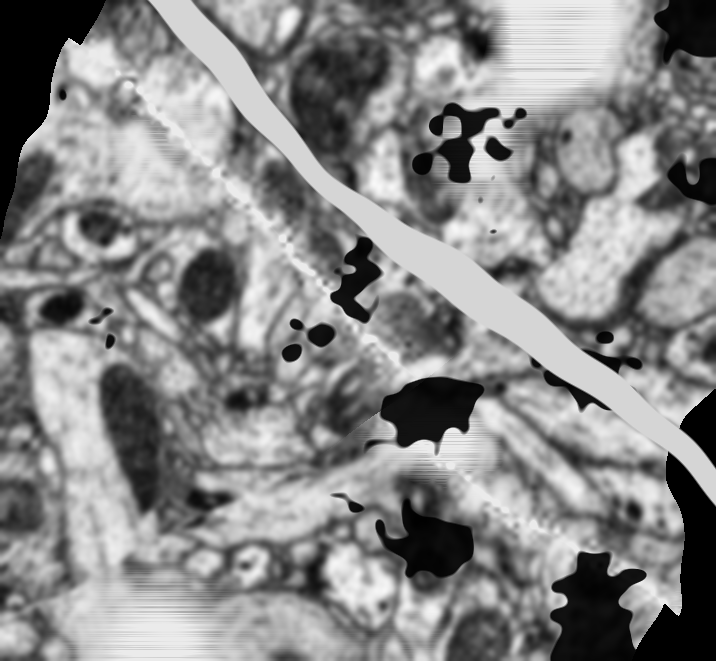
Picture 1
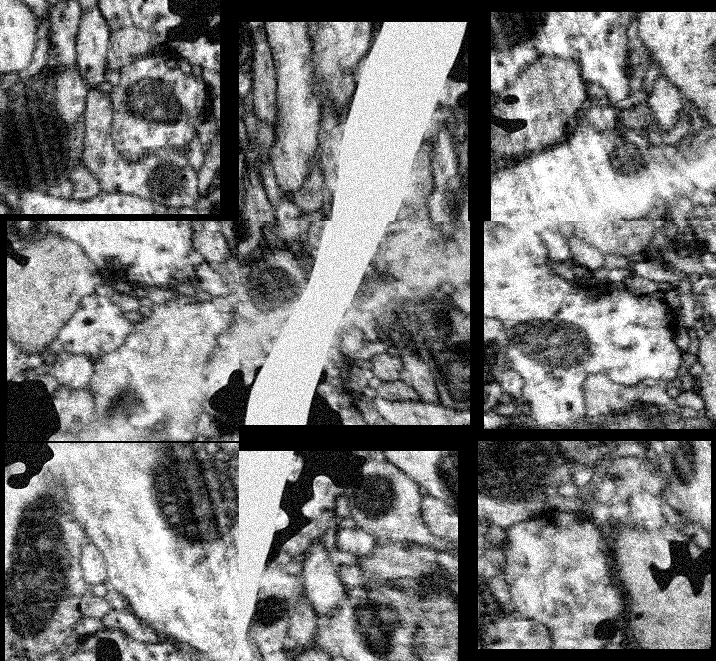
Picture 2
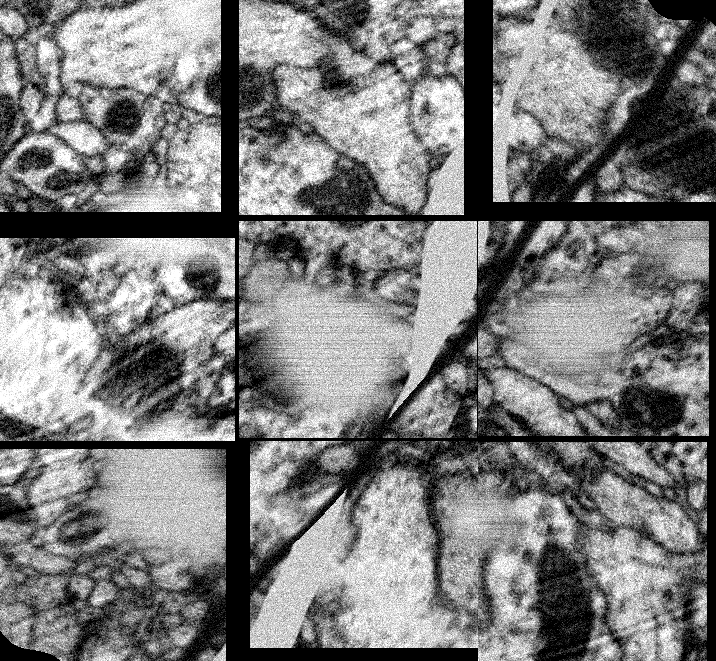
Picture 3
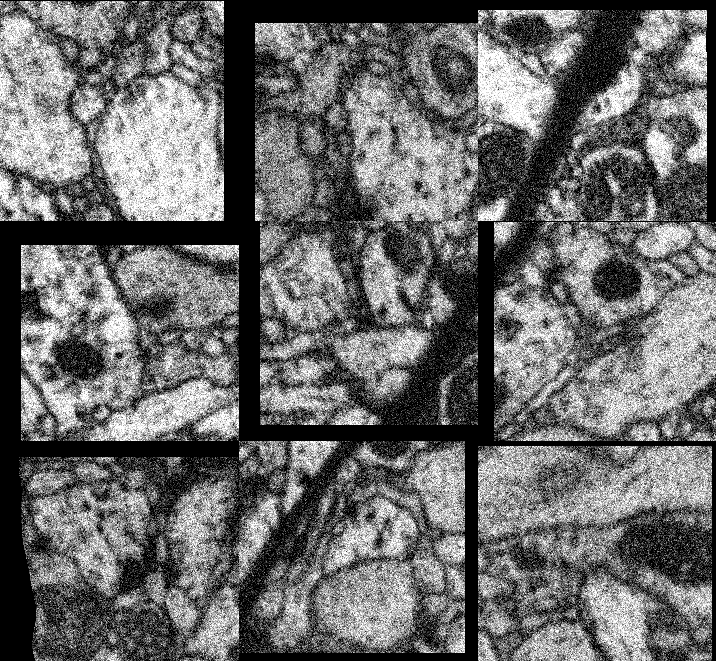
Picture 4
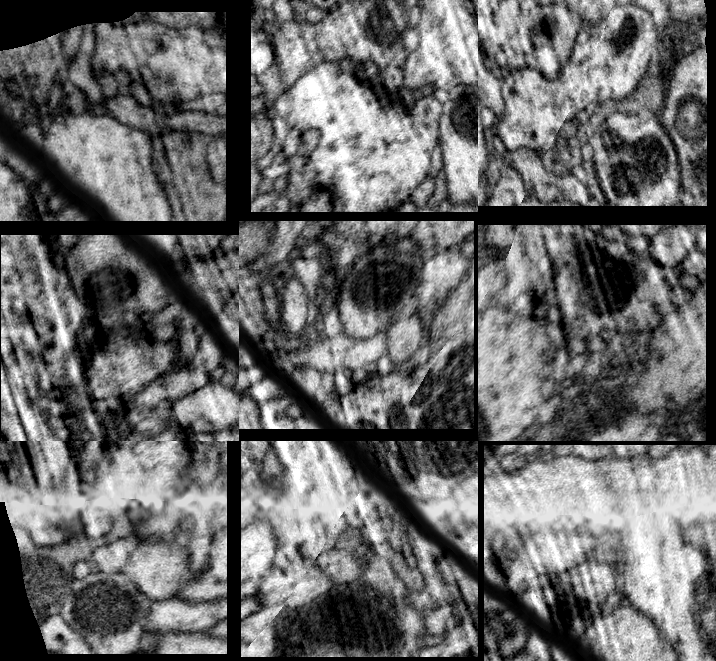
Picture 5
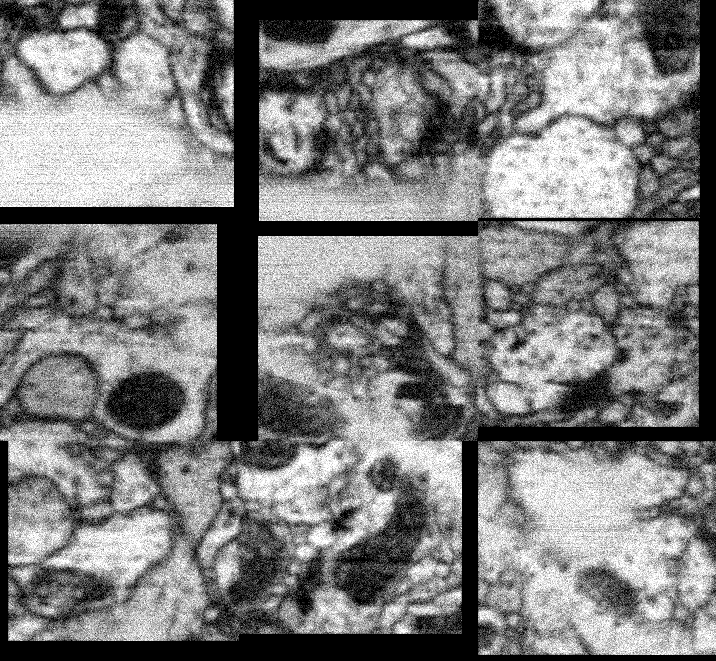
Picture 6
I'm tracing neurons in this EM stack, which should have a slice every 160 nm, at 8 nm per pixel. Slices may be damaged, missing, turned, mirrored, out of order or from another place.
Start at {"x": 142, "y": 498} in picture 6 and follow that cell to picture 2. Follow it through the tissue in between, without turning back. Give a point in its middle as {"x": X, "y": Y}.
{"x": 72, "y": 370}

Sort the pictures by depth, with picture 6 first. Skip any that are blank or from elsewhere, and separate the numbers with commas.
6, 5, 4, 3, 2, 1

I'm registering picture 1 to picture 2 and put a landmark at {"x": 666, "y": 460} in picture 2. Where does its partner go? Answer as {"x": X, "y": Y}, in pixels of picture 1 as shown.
{"x": 333, "y": 0}

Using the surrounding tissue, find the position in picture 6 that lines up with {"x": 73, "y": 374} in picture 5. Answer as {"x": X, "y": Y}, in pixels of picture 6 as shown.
{"x": 405, "y": 78}

